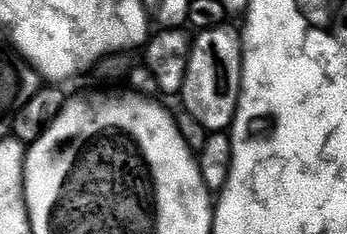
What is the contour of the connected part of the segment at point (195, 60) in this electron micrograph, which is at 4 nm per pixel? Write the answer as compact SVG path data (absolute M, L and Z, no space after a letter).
M230 27L209 29L207 33L198 33L193 38L180 99L194 116L196 124L203 125L206 131L226 131L233 126L243 89L243 68L242 38L237 32L233 33Z

